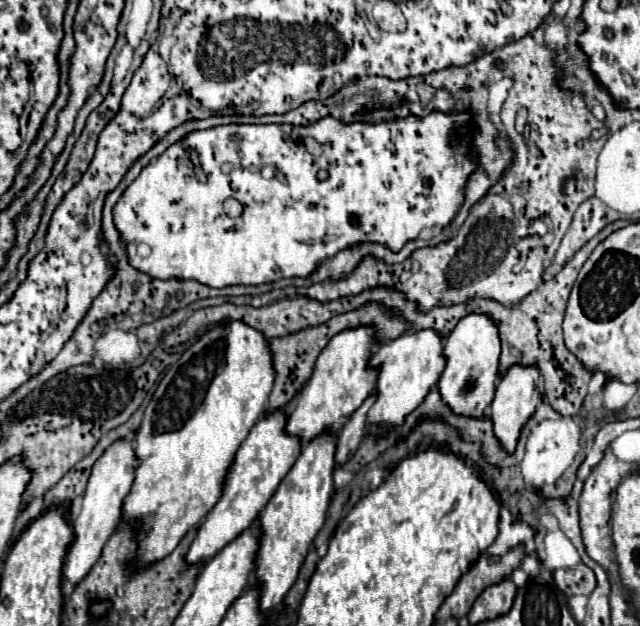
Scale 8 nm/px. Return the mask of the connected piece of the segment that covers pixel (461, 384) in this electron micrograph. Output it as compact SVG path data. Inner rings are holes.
M469 314L459 320L443 348L445 370L437 382L443 404L457 416L483 418L493 402L499 384L499 334L497 326L485 314Z

